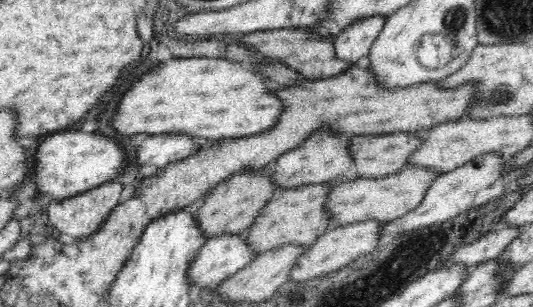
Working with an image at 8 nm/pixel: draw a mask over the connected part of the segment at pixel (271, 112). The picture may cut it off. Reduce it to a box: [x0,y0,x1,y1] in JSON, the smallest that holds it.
[110,54,283,140]

